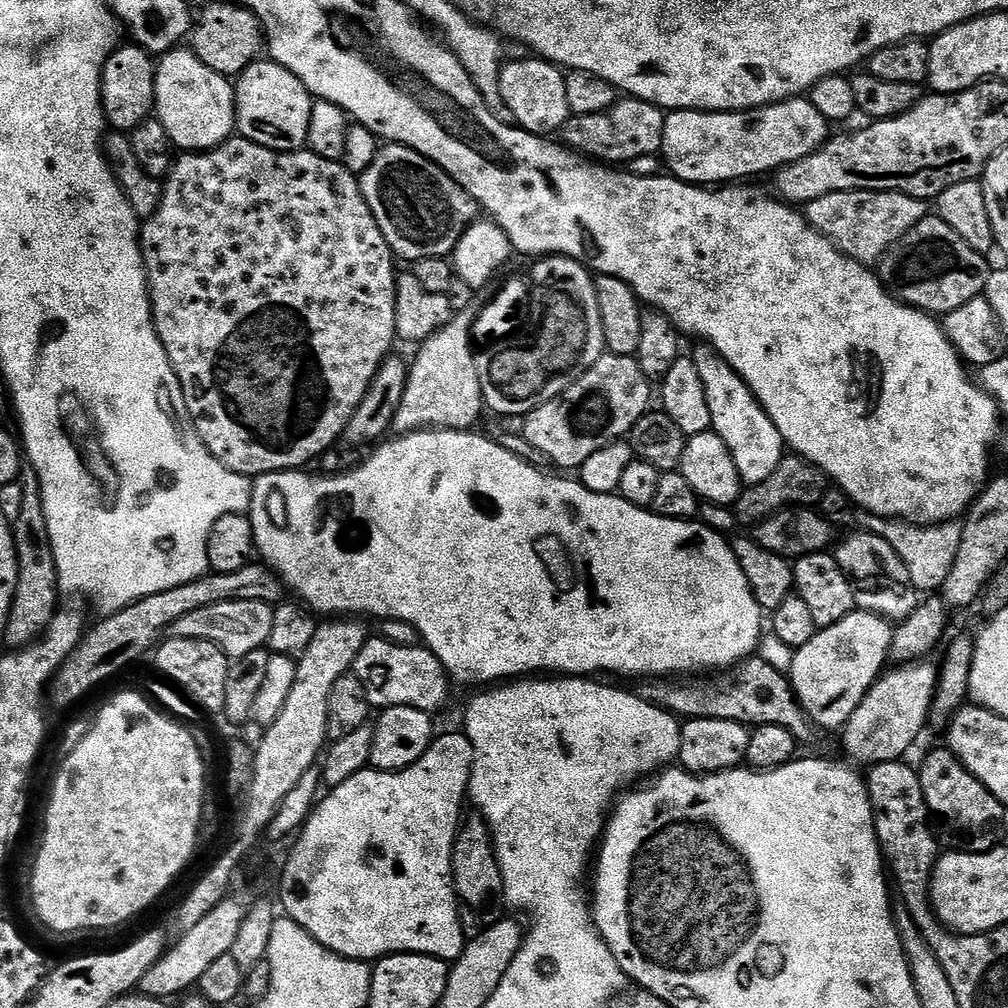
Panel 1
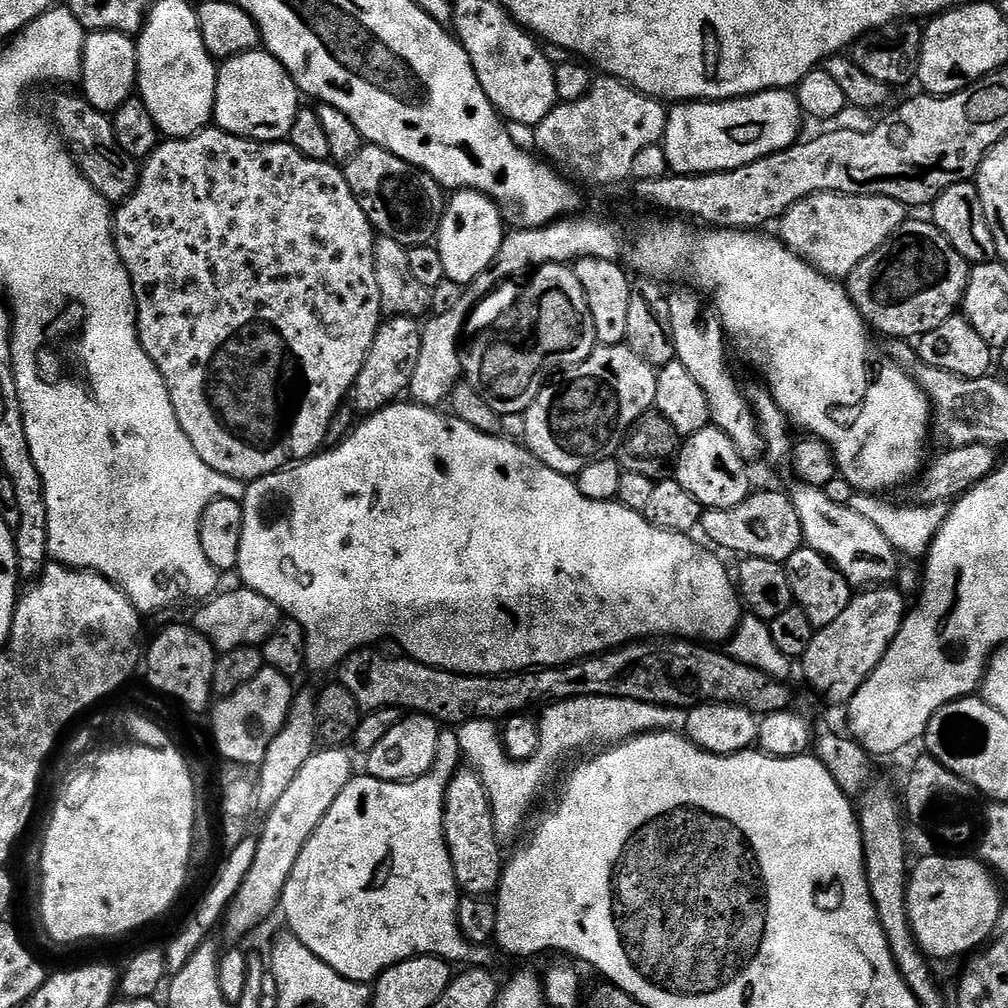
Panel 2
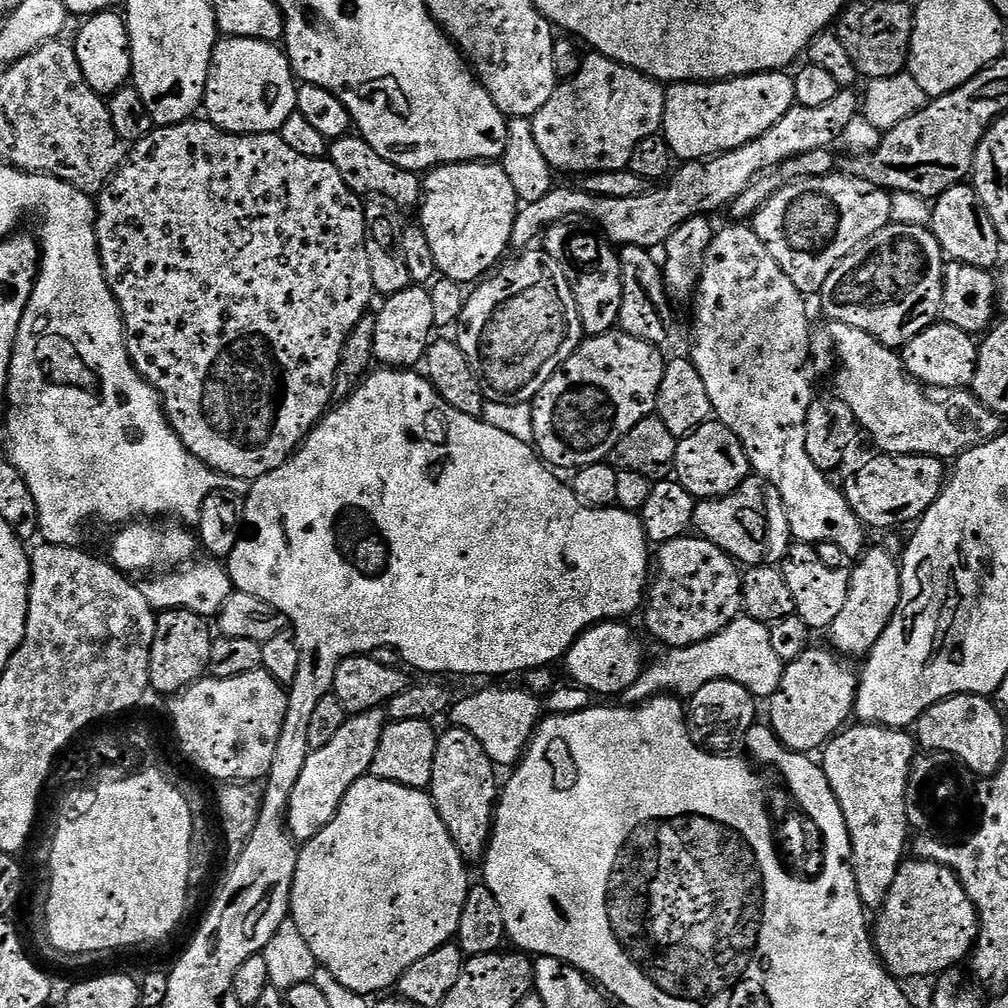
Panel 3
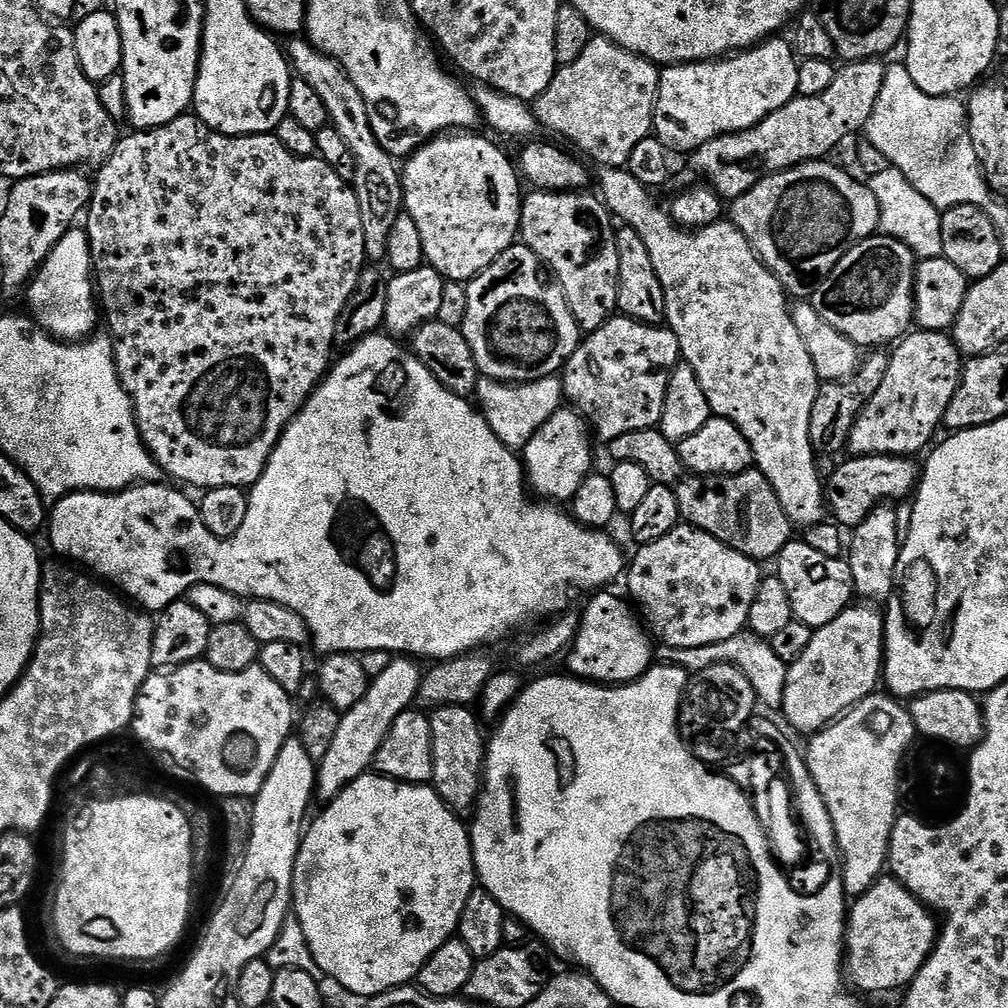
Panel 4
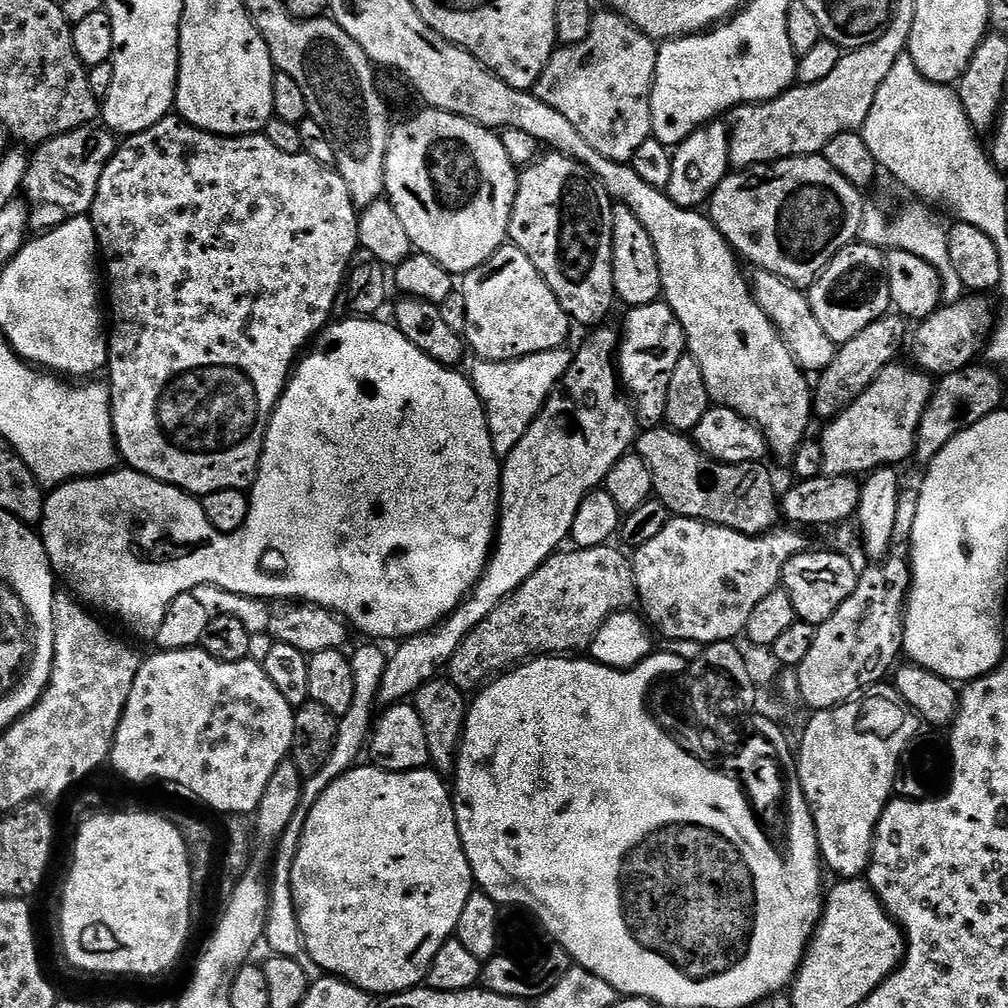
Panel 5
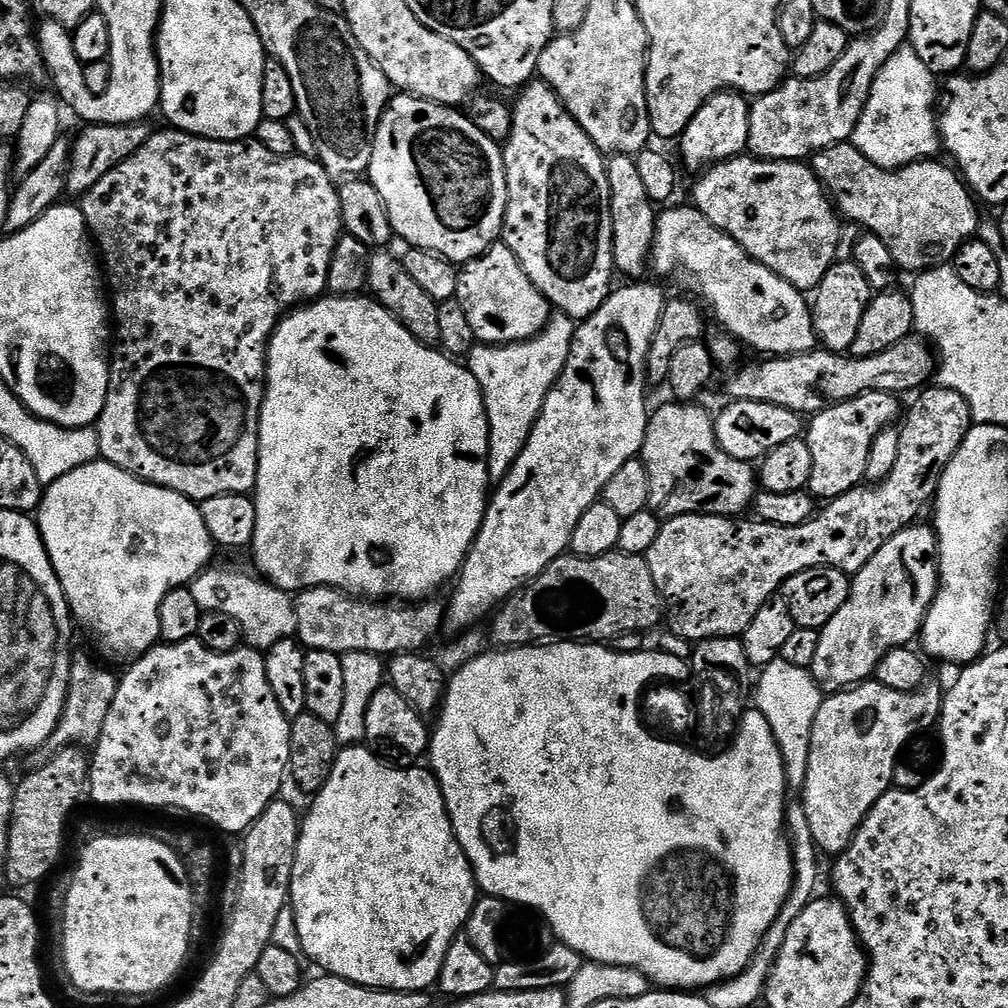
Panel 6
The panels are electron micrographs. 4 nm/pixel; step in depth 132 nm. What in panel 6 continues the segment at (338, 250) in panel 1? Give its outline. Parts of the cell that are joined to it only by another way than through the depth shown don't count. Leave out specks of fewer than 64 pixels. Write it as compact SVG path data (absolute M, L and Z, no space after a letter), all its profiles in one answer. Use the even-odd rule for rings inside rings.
M179 130L167 131L153 131L149 135L148 141L133 156L126 158L118 166L114 166L107 172L95 186L84 193L78 204L84 215L84 220L88 224L91 239L102 257L103 267L106 269L106 280L110 285L110 312L114 317L115 344L111 349L110 363L108 365L110 382L108 383L108 393L106 394L106 406L102 410L98 423L95 425L95 430L100 439L100 456L103 459L109 460L111 464L126 470L130 474L134 474L139 480L145 480L147 484L157 484L166 490L174 490L178 494L182 494L187 500L199 502L206 498L214 498L214 494L234 494L235 492L248 494L255 489L258 458L260 457L260 407L264 401L264 390L268 374L268 342L276 332L276 325L280 323L285 314L293 311L297 306L303 306L325 295L328 287L328 275L330 274L330 258L334 258L334 246L341 238L344 223L342 222L337 181L329 176L326 169L321 166L319 159L311 160L305 156L297 155L275 156L266 150L266 146L257 144L255 139L252 138L247 140L209 140L207 136L192 136L188 132Z

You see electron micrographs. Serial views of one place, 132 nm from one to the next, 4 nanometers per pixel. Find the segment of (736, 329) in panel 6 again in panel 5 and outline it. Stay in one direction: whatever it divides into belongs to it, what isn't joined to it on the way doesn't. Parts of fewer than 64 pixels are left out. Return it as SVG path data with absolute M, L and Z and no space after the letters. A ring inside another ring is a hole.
M757 271L756 277L751 277L750 287L758 306L766 314L766 318L779 330L780 337L794 354L796 363L808 374L819 374L834 362L834 354L838 345L826 338L826 330L818 326L818 318L814 318L814 310L810 306L807 295L801 289L795 288L780 276L769 272Z

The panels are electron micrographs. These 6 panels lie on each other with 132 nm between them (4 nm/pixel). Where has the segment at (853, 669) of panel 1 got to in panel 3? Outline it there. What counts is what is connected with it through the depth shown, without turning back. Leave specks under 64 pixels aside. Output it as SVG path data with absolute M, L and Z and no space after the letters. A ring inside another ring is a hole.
M869 547L859 557L860 565L856 569L854 567L851 569L848 578L850 590L846 594L846 606L842 606L838 618L834 618L834 622L826 629L826 636L829 640L827 643L844 658L852 658L848 656L867 657L872 647L878 642L878 638L882 638L886 626L890 626L890 618L894 618L900 605L900 566L897 557L892 557L884 548L871 548Z

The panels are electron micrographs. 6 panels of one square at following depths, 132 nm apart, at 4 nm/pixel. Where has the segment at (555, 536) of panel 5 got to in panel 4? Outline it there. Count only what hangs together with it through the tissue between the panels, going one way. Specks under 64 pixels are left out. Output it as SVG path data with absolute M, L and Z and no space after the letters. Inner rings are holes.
M561 406L522 450L529 489L548 502L570 502L574 494L578 494L578 486L582 486L584 479L593 471L591 443L590 428L584 417L571 407ZM393 658L386 670L382 670L381 674L369 681L361 702L341 715L333 745L317 765L316 796L321 803L333 800L347 784L352 784L371 769L377 752L385 741L390 726L394 726L398 714L409 711L417 703L416 695L420 689L422 668L416 664L419 663L412 658Z

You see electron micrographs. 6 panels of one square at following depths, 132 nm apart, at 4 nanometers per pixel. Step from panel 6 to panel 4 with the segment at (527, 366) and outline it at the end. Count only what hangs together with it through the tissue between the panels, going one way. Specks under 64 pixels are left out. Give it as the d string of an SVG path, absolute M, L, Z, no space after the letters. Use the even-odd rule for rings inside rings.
M559 375L547 376L525 384L502 384L498 380L482 378L476 387L475 403L484 420L507 448L523 450L550 422L550 418L565 403L564 385Z

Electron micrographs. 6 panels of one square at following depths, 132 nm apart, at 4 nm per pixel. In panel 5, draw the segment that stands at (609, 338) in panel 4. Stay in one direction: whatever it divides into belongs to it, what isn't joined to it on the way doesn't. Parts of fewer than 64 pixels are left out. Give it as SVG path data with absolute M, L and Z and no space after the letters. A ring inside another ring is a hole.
M657 302L637 308L628 308L626 314L628 317L624 320L624 332L622 328L622 335L618 340L618 351L614 357L616 371L623 391L630 397L639 427L644 430L659 428L664 424L666 414L666 390L670 390L670 378L674 374L674 366L678 366L678 358L686 355L688 339L684 337L682 322L678 322L669 304Z

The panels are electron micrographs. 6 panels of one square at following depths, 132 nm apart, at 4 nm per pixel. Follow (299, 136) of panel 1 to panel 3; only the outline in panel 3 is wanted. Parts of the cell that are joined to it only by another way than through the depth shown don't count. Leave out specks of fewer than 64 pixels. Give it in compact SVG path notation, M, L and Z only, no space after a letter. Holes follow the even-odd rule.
M220 38L212 55L202 108L205 113L208 111L207 119L224 132L279 133L286 118L296 111L297 87L292 65L276 44L254 38Z

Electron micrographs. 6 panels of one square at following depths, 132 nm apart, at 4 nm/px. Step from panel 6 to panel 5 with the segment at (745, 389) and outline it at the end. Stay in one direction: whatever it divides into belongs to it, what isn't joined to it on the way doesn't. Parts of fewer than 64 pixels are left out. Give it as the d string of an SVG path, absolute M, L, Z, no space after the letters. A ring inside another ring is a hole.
M961 298L941 306L930 318L919 321L911 329L906 341L907 359L933 378L949 376L969 367L979 352L981 355L994 327L994 315L992 316L992 310L984 300L987 299Z

